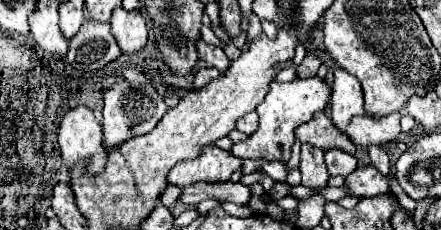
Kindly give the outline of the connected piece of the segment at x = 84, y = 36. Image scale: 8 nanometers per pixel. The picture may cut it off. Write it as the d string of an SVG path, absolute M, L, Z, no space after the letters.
M86 17L80 31L70 39L66 61L80 63L80 69L96 71L120 57L120 53L122 51L112 37L110 25Z

